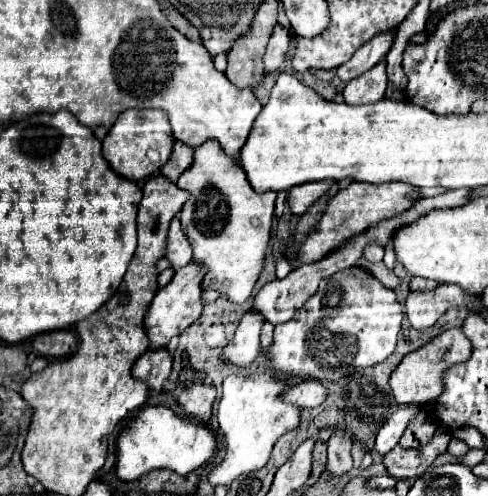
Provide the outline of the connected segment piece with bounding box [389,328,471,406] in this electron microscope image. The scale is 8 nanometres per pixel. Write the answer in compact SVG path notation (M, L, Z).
M451 328L451 330L441 332L423 348L407 354L401 360L401 364L393 370L393 374L389 378L393 398L397 400L397 404L417 404L417 406L435 402L435 398L439 398L445 388L445 384L443 384L445 370L455 364L467 362L469 358L471 358L471 342L467 340L467 336L463 334L461 328Z

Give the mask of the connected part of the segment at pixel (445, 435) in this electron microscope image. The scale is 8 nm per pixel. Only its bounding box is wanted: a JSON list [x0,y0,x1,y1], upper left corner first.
[383,426,451,480]

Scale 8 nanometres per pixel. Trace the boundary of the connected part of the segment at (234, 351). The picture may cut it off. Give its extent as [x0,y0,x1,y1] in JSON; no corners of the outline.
[221,310,265,368]

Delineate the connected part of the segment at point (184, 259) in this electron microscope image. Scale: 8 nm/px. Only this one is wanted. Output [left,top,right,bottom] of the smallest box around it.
[165,216,193,270]

